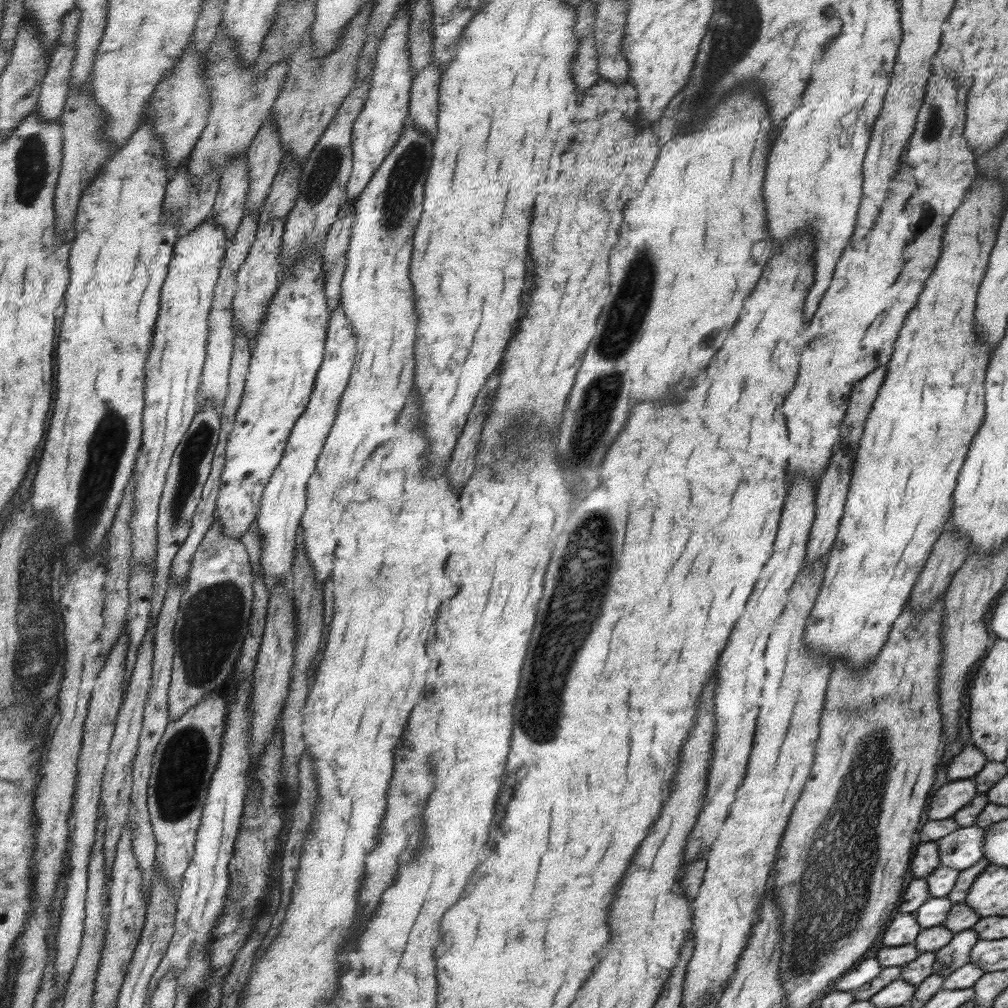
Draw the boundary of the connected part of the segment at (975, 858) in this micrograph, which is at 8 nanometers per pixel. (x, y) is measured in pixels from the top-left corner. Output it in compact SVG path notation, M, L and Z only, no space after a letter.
M976 825L958 827L958 830L935 841L941 864L963 871L982 860L984 831Z

